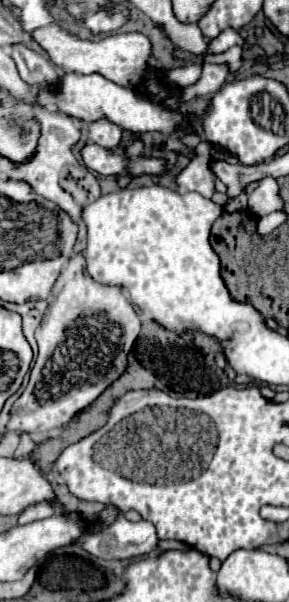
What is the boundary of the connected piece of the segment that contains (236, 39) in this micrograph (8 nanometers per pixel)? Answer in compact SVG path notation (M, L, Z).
M223 31L217 39L213 39L213 41L209 43L211 51L215 51L215 53L225 51L225 49L229 49L229 47L233 45L239 45L244 50L250 50L250 45L239 33L235 33L235 31Z

